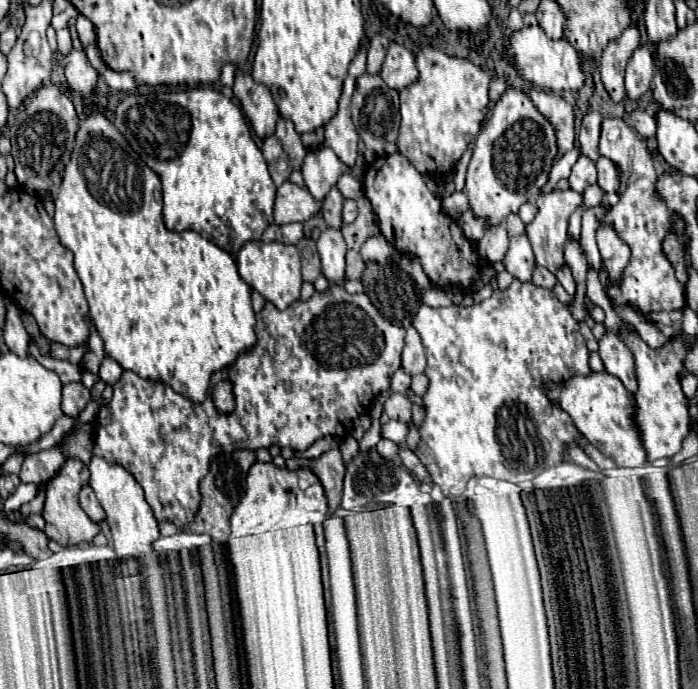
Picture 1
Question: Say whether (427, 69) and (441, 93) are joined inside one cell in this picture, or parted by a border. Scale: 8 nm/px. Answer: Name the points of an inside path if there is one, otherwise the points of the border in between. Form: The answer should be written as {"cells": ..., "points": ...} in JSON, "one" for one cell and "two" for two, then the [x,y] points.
{"cells":"one","points":[[429,79]]}

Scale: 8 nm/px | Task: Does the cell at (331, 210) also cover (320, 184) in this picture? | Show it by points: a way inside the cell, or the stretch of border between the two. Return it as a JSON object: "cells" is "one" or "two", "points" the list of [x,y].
{"cells":"two","points":[[321,203],[324,201],[326,194],[328,194],[328,192],[336,185]]}

